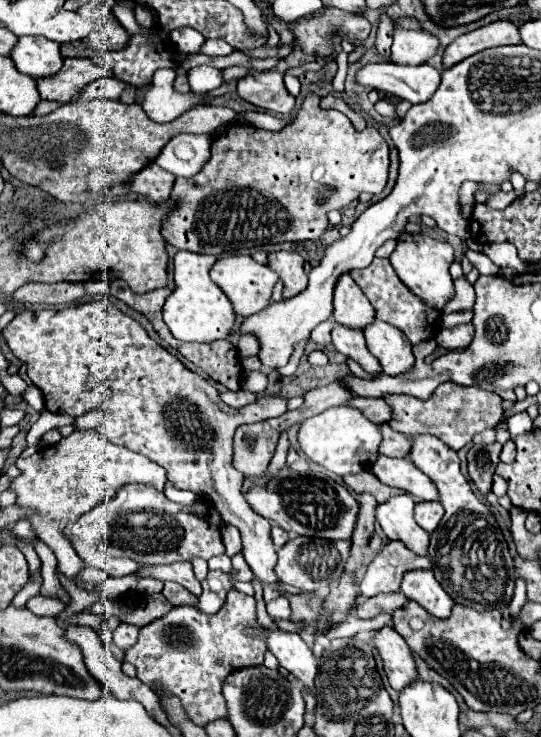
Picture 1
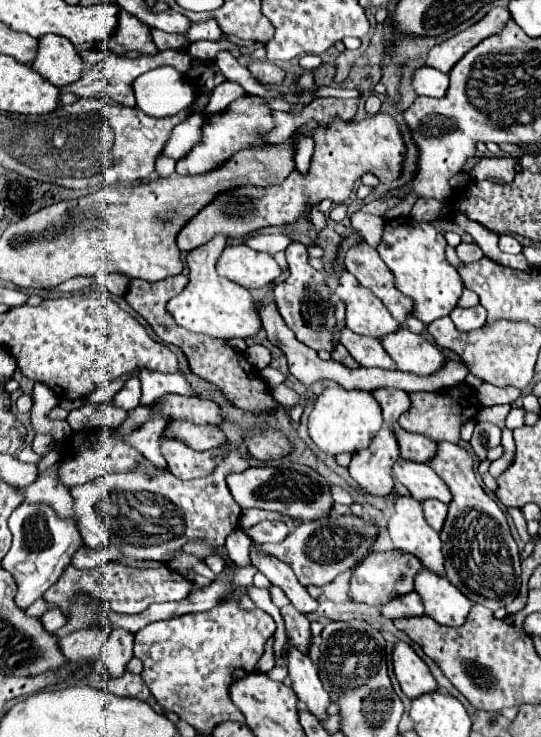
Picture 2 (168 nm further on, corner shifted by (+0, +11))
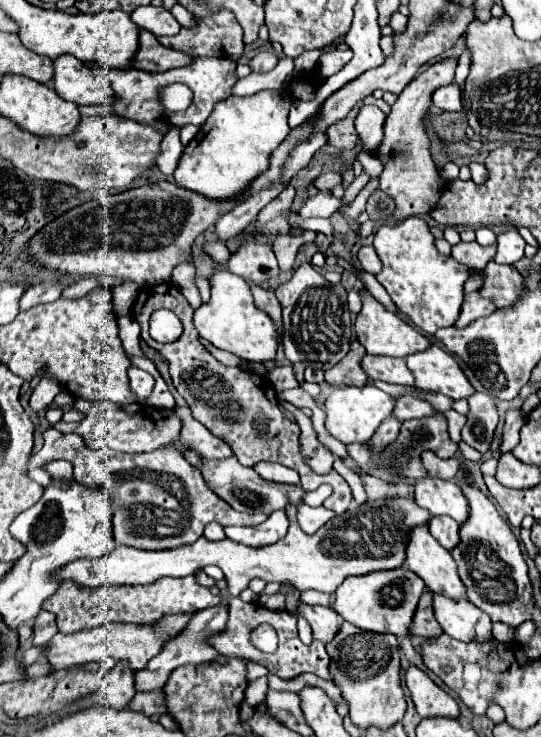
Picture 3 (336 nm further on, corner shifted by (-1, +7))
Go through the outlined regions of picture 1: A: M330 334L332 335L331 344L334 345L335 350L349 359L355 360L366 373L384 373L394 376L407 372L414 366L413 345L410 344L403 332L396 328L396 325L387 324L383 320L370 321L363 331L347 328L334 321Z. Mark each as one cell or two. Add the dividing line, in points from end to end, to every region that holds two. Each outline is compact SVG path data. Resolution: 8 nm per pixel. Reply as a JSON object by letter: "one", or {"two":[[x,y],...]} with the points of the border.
{"A":{"two":[[363,331],[365,345],[377,359],[381,372]]}}

